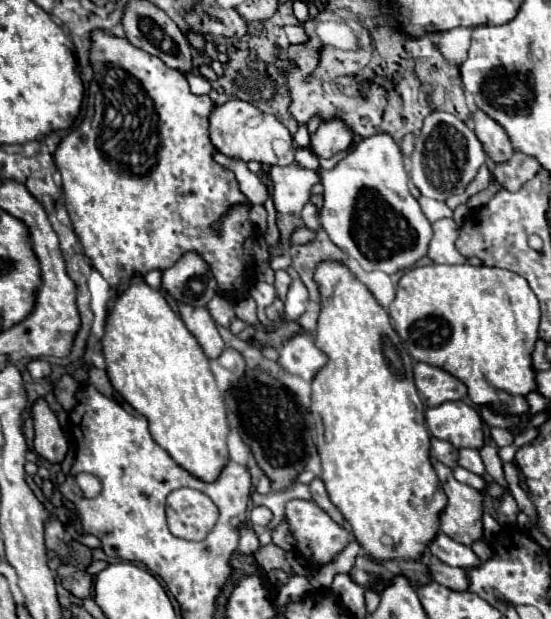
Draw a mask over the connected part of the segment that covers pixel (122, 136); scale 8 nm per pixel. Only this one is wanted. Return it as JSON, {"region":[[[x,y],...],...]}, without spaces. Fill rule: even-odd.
{"region":[[[105,30],[91,32],[89,62],[91,62],[91,68],[95,72],[93,78],[97,82],[97,86],[91,86],[89,88],[95,94],[95,114],[93,114],[93,120],[91,120],[91,130],[85,136],[71,136],[69,134],[69,138],[63,138],[61,144],[55,150],[55,166],[59,168],[61,178],[63,178],[65,208],[69,212],[73,230],[79,236],[79,242],[81,242],[81,246],[85,250],[85,256],[91,260],[91,266],[97,272],[101,272],[101,276],[111,284],[111,288],[117,288],[129,276],[133,276],[135,272],[139,272],[139,274],[145,276],[149,270],[155,270],[155,268],[167,270],[167,268],[171,268],[181,258],[181,254],[185,254],[187,250],[197,250],[203,256],[203,260],[211,266],[213,276],[215,276],[215,280],[219,284],[219,292],[245,290],[251,284],[251,280],[253,280],[253,278],[245,278],[245,276],[251,274],[253,268],[255,268],[255,262],[253,262],[253,240],[257,238],[257,232],[255,232],[255,226],[249,222],[249,206],[251,204],[241,194],[233,172],[231,170],[225,170],[223,166],[219,166],[213,160],[215,148],[213,148],[213,144],[209,140],[209,120],[207,120],[209,114],[211,114],[211,110],[213,110],[211,98],[209,96],[195,96],[195,94],[191,94],[189,82],[187,82],[187,78],[179,70],[167,68],[163,64],[163,60],[159,60],[157,56],[151,56],[149,52],[143,52],[141,48],[135,48],[127,38],[111,36]],[[223,214],[227,214],[227,218],[223,220],[223,228],[217,234],[211,228],[211,224],[215,220],[219,220]]]}

